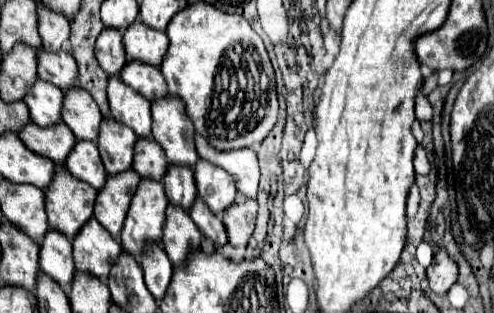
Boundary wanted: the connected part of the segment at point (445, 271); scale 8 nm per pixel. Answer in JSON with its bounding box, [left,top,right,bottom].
[428,246,458,294]

